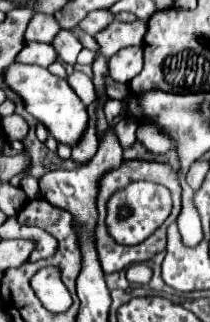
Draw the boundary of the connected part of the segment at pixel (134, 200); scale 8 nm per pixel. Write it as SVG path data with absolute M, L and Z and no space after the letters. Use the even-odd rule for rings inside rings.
M134 181L134 183L126 185L122 191L116 191L114 195L110 195L110 199L106 203L108 235L112 235L114 241L120 245L138 245L144 239L148 239L164 223L164 219L170 215L170 209L172 209L172 197L166 187L150 183L150 181ZM120 205L128 205L132 209L132 215L128 219L118 217Z

